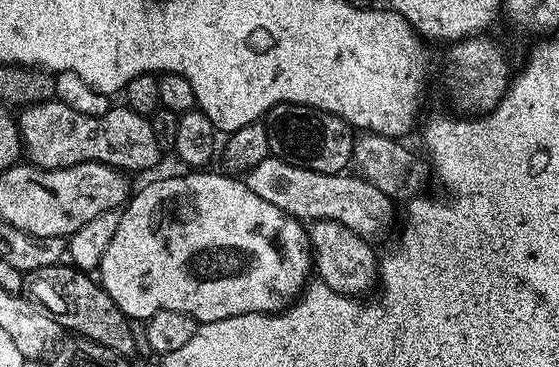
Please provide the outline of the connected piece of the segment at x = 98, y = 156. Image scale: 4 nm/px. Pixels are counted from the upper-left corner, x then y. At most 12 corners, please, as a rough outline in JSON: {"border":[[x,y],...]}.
{"border":[[51,101],[18,123],[48,171],[107,163],[128,173],[164,151],[125,105],[88,117]]}

